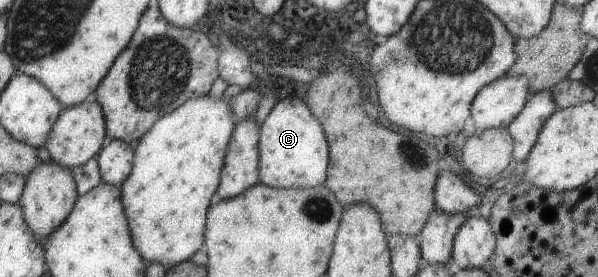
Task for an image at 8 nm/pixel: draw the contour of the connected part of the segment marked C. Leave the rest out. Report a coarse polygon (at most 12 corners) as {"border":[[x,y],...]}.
{"border":[[302,93],[260,125],[258,179],[324,183],[329,153]]}

